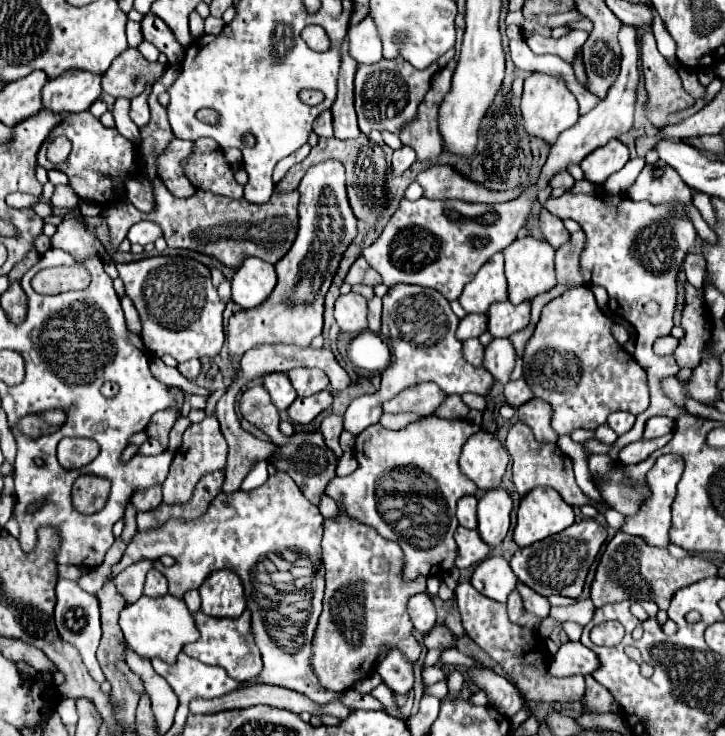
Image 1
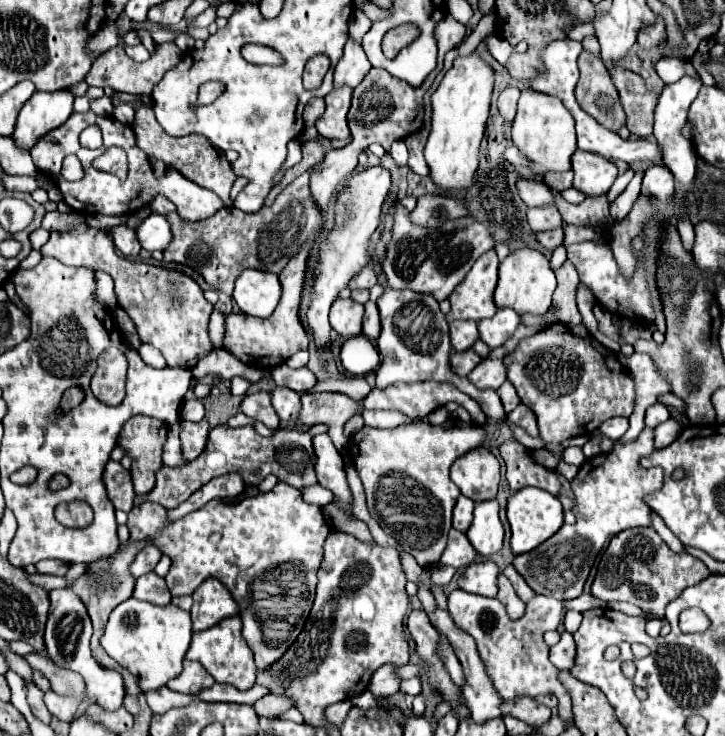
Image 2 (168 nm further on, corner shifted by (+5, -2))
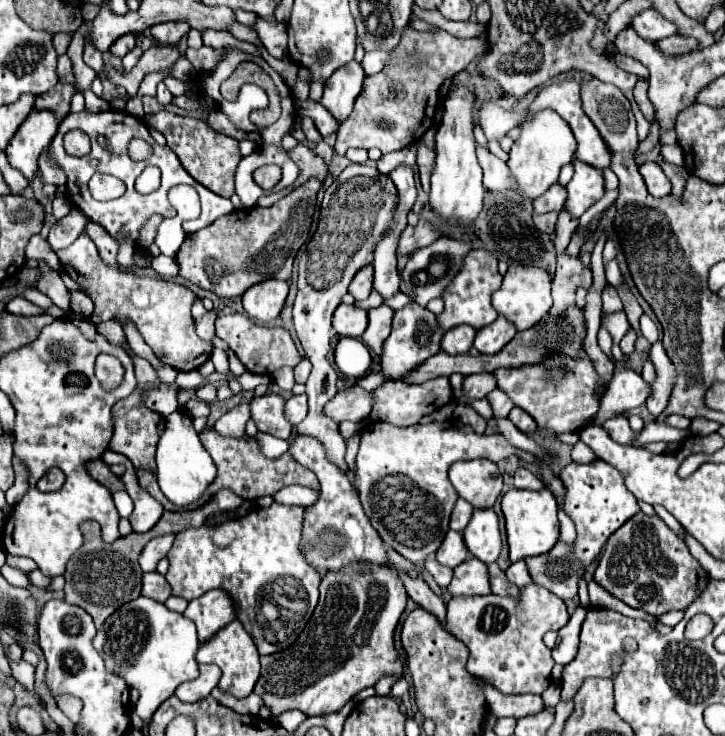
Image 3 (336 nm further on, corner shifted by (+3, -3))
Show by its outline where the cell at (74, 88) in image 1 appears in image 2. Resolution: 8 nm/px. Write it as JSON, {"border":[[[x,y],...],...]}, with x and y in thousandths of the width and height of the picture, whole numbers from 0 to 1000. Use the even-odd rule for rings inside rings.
{"border":[[[50,124],[41,132],[41,137],[36,137],[36,143],[30,145],[17,186],[28,200],[41,202],[55,183],[91,167],[91,162],[99,154],[102,154],[102,129],[97,124],[80,126]]]}

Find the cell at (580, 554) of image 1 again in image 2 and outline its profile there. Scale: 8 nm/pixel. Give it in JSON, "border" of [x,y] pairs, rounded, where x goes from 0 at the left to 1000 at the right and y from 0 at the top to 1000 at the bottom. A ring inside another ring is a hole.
{"border":[[[888,583],[888,588],[863,605],[852,605],[847,613],[841,615],[828,615],[817,624],[808,624],[806,632],[800,635],[797,645],[789,651],[789,667],[792,667],[793,683],[792,697],[794,697],[794,711],[792,713],[778,713],[772,716],[772,721],[767,727],[761,727],[756,735],[750,735],[748,740],[742,740],[739,746],[720,751],[714,757],[709,757],[706,768],[709,773],[723,784],[723,789],[745,808],[756,808],[764,814],[792,814],[803,808],[803,798],[808,792],[808,784],[819,768],[822,754],[828,751],[828,746],[833,743],[833,738],[861,721],[861,719],[872,719],[872,716],[899,716],[899,692],[891,686],[891,675],[897,670],[905,670],[913,662],[916,654],[916,637],[913,635],[899,635],[899,637],[883,637],[880,626],[888,618],[897,618],[902,613],[902,586],[899,583]]]}

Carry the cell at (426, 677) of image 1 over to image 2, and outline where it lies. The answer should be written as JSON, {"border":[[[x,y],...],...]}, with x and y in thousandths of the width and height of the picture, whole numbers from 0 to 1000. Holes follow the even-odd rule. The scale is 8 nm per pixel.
{"border":[[[579,920],[560,923],[560,925],[554,925],[554,933],[552,936],[557,942],[563,942],[563,944],[577,944],[577,942],[582,942],[582,925],[579,925]]]}

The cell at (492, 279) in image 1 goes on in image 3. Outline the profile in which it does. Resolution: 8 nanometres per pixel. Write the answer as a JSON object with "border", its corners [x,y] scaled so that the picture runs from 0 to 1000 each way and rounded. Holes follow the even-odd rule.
{"border":[[[648,340],[646,348],[640,351],[637,364],[629,370],[629,375],[621,383],[621,389],[610,399],[612,424],[601,429],[604,443],[610,448],[621,448],[626,443],[646,440],[654,448],[662,448],[662,446],[673,443],[676,438],[681,438],[684,429],[687,429],[687,424],[679,418],[676,402],[679,402],[681,394],[690,391],[690,386],[692,386],[692,375],[687,370],[687,353],[676,342]]]}

